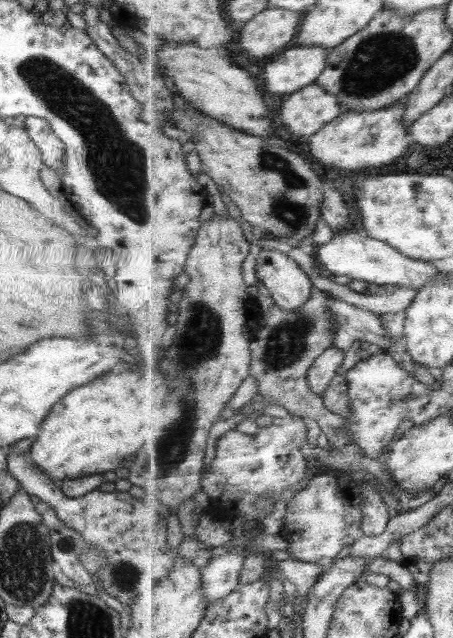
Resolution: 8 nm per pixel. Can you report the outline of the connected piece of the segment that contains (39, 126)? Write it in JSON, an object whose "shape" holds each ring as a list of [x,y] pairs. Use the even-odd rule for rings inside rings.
{"shape":[[[29,116],[26,117],[24,127],[34,144],[40,149],[44,164],[59,174],[65,165],[63,162],[65,146],[52,132],[49,122],[44,118]]]}

